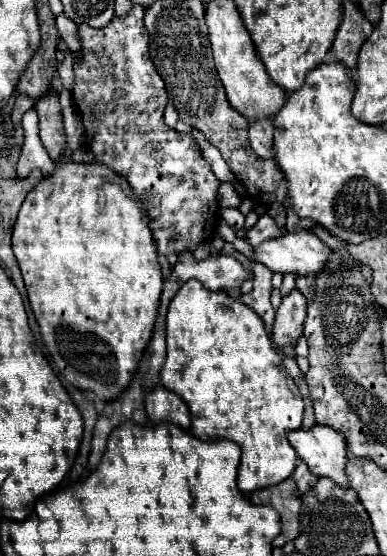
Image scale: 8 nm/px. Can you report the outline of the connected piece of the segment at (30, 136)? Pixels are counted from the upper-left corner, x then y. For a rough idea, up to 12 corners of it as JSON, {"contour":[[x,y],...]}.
{"contour":[[35,109],[23,115],[25,143],[17,175],[25,177],[35,167],[51,173],[55,167],[39,141]]}

